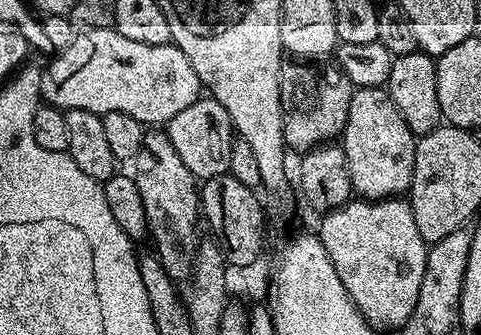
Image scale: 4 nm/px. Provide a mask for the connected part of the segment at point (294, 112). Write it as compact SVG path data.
M285 62L279 75L279 93L283 111L283 137L288 149L304 154L319 145L342 137L349 118L353 85L338 67L318 68L315 62Z

